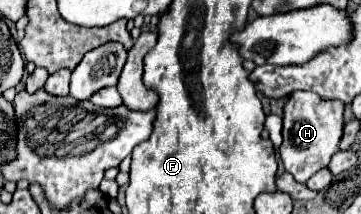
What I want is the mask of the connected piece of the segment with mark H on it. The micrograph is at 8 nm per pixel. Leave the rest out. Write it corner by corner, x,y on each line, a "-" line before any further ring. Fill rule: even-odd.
297,90
287,96
283,106
283,144
279,148
285,170
297,180
307,182
317,170
325,168
335,152
339,152
339,140
343,136
343,112
341,100
325,100
317,94

